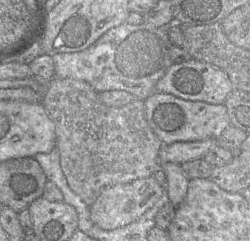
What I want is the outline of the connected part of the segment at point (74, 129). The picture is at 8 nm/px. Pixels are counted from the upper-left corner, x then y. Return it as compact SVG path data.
M54 76L47 82L47 91L42 104L56 127L60 164L67 182L89 207L103 189L153 176L160 169L159 153L164 144L148 124L145 100L134 100L121 107L109 107L100 101L99 93L87 82Z

